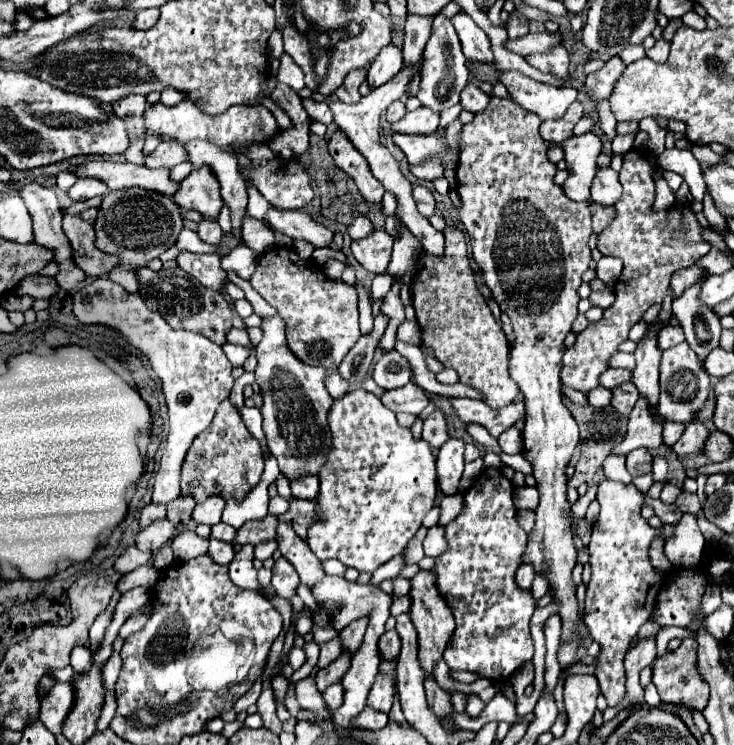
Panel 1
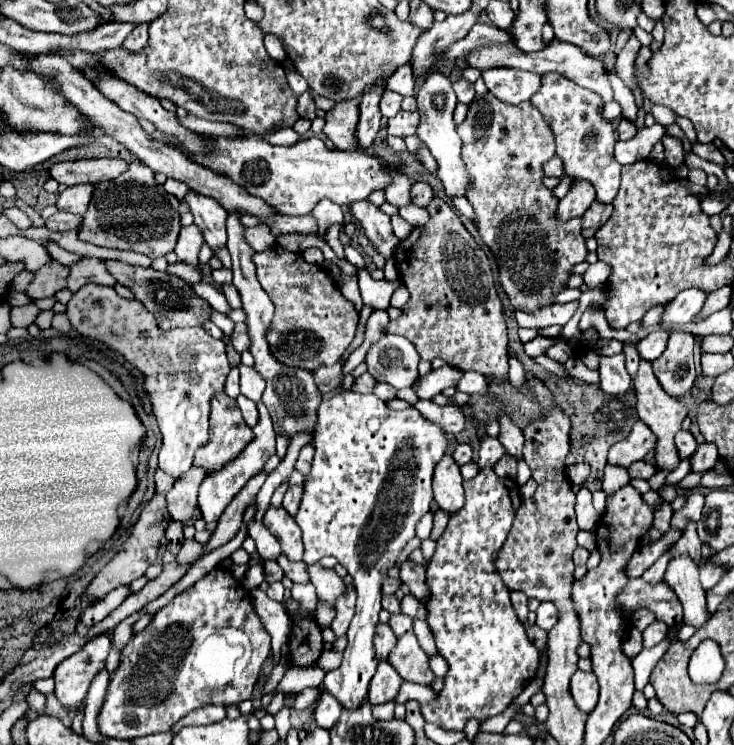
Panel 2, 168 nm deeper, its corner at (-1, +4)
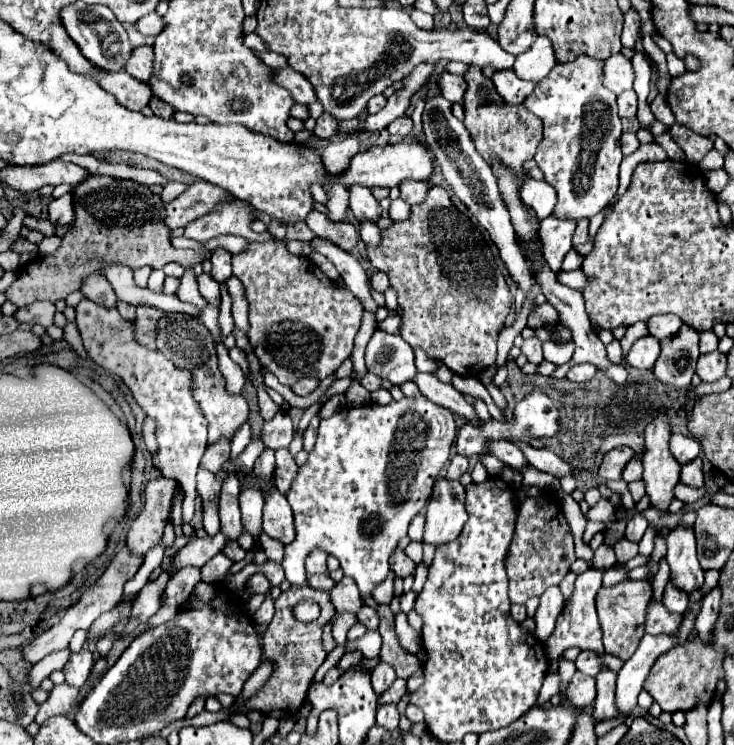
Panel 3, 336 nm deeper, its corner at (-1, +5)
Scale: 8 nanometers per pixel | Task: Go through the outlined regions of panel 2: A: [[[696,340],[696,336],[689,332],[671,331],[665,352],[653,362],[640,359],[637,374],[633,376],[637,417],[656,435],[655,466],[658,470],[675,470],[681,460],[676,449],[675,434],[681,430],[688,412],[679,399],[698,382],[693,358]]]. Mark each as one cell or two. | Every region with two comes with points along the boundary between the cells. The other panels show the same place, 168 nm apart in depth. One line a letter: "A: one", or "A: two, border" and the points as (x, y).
A: two, border (652, 362), (653, 374), (660, 386), (669, 395), (678, 399)

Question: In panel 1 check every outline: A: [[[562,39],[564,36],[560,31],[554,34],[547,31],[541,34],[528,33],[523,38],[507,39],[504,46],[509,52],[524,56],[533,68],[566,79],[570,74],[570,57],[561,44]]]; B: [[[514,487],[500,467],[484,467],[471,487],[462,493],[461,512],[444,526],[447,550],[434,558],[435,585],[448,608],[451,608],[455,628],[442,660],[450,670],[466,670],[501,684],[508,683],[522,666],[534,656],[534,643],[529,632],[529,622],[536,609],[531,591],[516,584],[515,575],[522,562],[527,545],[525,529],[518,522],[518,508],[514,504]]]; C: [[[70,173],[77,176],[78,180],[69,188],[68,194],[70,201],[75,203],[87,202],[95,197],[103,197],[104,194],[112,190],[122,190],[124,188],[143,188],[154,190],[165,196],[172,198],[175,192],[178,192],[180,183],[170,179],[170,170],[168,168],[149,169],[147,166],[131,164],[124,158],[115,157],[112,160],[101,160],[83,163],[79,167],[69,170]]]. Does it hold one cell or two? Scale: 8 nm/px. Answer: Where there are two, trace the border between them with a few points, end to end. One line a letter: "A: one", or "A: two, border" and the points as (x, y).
A: two, border (560, 44), (556, 43), (544, 51), (533, 51), (525, 57)
B: one
C: two, border (78, 178), (94, 177), (102, 181), (110, 190)

